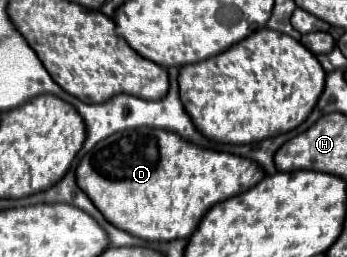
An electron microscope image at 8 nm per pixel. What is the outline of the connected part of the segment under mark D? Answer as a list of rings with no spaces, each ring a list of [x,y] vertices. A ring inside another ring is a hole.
[[[141,127],[97,143],[81,157],[75,177],[77,187],[121,231],[145,241],[173,241],[189,239],[213,203],[249,191],[263,179],[263,171],[251,159],[201,149],[171,131]]]

